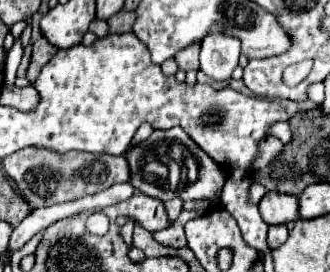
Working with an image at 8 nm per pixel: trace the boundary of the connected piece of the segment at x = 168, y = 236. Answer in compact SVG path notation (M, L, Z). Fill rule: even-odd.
M182 211L180 217L176 219L174 225L166 227L166 229L160 229L160 231L154 231L154 239L166 247L184 247L186 245L186 237L184 237L184 225L188 219L194 219L194 217L200 217L202 213L200 211Z

